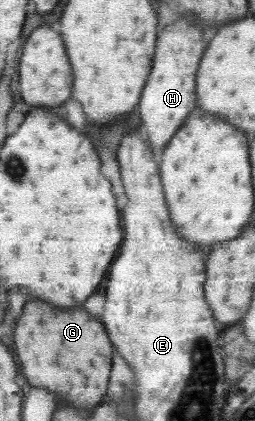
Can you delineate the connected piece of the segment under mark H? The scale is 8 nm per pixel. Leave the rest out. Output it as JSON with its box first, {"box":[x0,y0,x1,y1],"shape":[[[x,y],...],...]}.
{"box":[138,18,206,157],"shape":[[[191,18],[167,26],[161,36],[157,36],[152,69],[138,102],[142,131],[157,157],[165,150],[173,134],[185,124],[189,114],[198,108],[196,78],[206,46],[199,24]]]}

